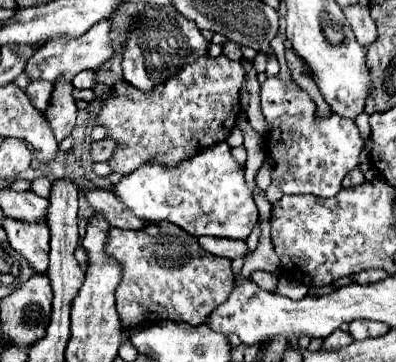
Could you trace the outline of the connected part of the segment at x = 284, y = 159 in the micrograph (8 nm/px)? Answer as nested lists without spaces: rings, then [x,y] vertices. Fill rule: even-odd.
[[[279,76],[267,78],[261,84],[261,108],[263,116],[269,122],[269,138],[267,138],[267,152],[273,160],[273,184],[281,186],[285,194],[313,194],[321,198],[331,198],[339,192],[341,182],[347,172],[351,172],[355,166],[359,166],[359,152],[363,150],[363,140],[359,136],[359,130],[351,118],[339,118],[337,114],[331,114],[325,120],[313,118],[315,114],[315,102],[311,102],[309,94],[303,92],[295,82],[283,84]]]

